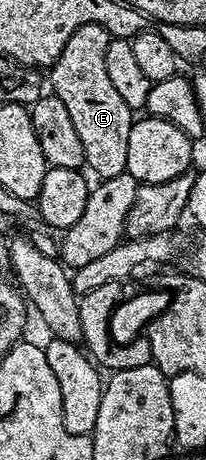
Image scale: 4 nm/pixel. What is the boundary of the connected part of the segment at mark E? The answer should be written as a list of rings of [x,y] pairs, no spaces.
[[[96,24],[76,28],[64,44],[64,52],[48,70],[48,82],[54,85],[53,97],[58,98],[68,108],[72,125],[84,144],[85,165],[91,166],[99,179],[115,178],[126,173],[128,164],[128,136],[134,127],[135,115],[116,93],[112,79],[108,77],[108,44],[110,33]]]

